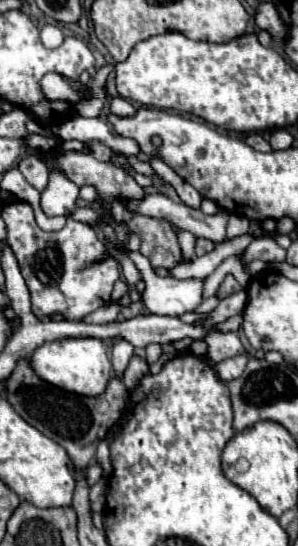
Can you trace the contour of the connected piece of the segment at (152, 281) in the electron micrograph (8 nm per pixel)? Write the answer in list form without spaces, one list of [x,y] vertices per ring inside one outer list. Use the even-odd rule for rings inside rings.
[[[126,251],[126,255],[136,263],[144,277],[146,289],[142,291],[142,303],[148,313],[178,317],[202,303],[202,279],[180,281],[174,277],[160,277],[140,251]]]

